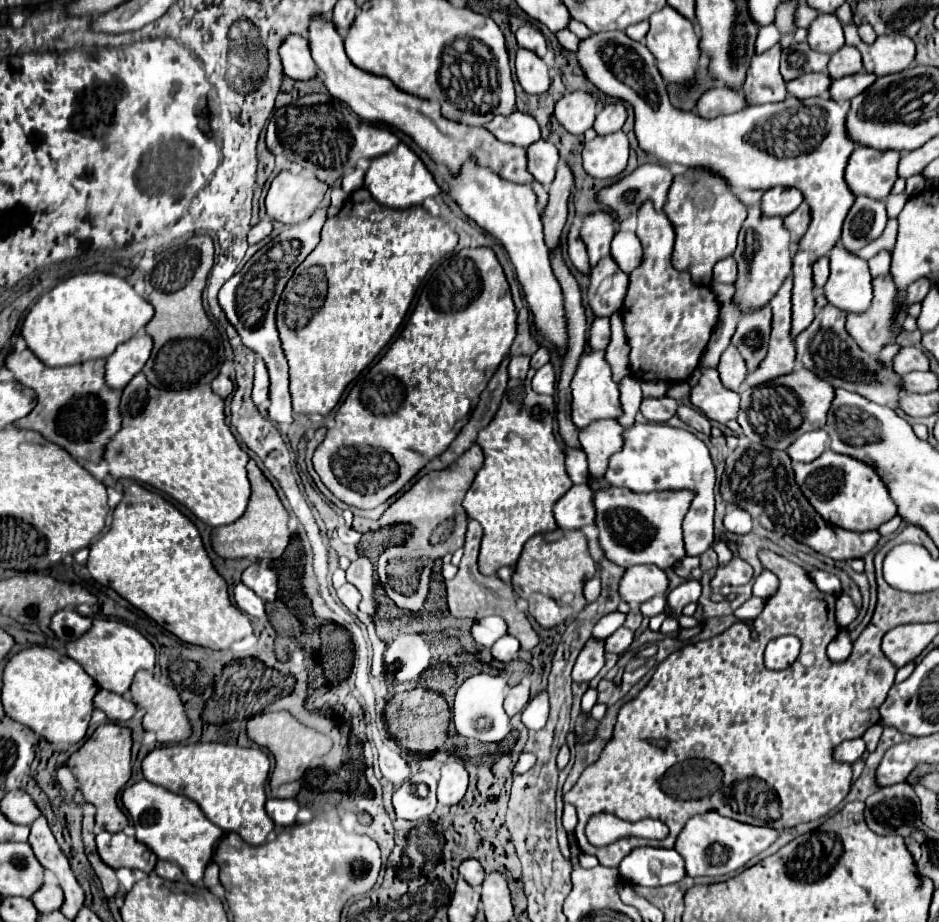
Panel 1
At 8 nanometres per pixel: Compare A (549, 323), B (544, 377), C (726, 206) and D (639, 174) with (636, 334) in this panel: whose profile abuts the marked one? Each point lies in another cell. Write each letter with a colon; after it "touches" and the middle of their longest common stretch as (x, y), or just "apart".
A: apart
B: apart
C: touches (673, 249)
D: touches (649, 202)

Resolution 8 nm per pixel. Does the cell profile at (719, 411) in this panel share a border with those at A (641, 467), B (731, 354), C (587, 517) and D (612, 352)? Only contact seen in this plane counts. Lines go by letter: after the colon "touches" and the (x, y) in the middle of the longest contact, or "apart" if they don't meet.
A: apart
B: touches (723, 383)
C: apart
D: apart

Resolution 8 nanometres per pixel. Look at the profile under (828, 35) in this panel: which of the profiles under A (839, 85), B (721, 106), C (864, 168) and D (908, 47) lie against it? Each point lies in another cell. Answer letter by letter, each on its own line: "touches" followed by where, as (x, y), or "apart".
A: apart
B: apart
C: apart
D: touches (843, 33)

